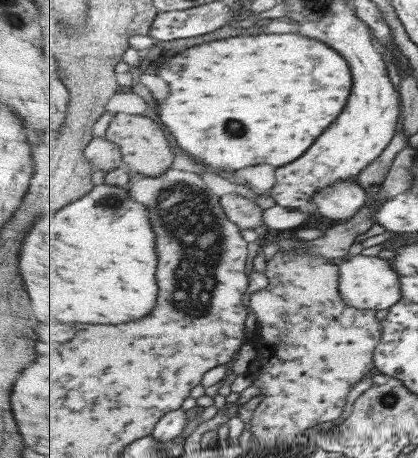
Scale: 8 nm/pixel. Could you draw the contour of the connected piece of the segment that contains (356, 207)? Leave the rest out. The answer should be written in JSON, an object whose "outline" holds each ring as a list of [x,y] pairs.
{"outline":[[[357,177],[323,188],[313,200],[319,214],[331,219],[347,219],[357,215],[368,203],[368,194]]]}

